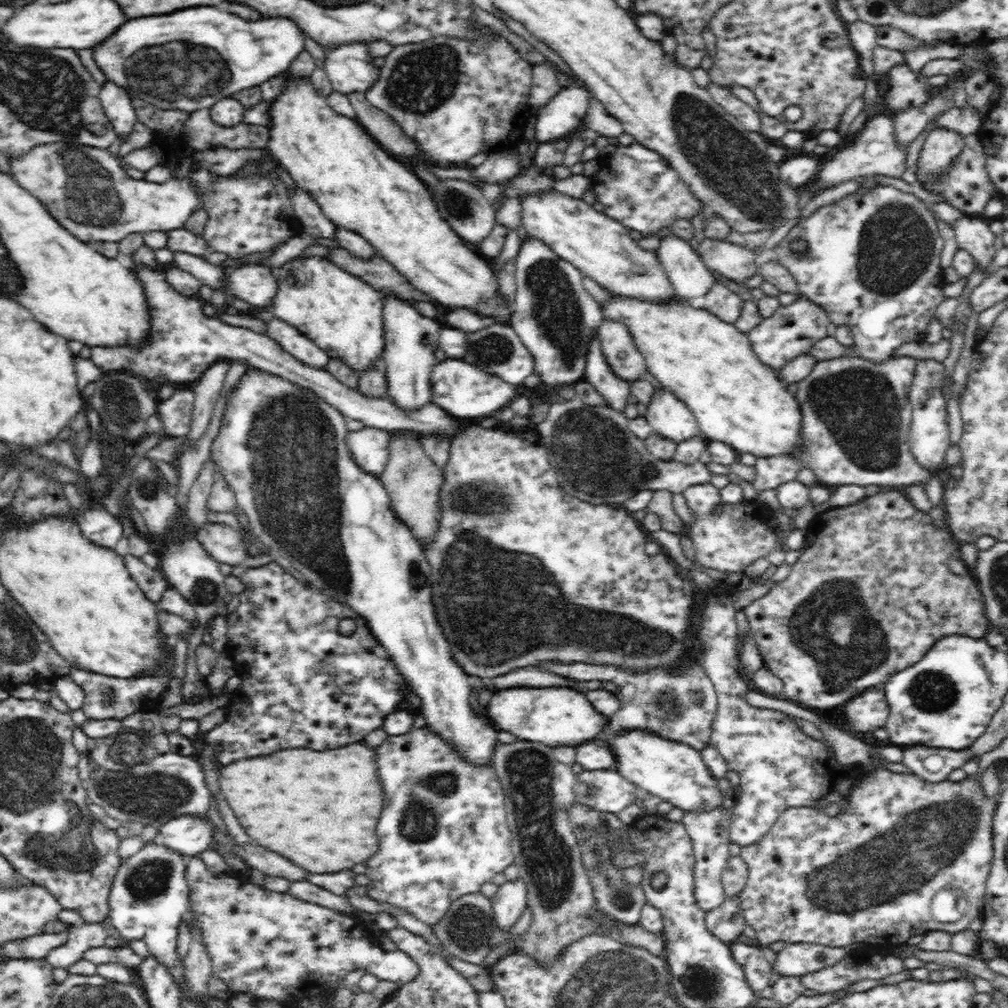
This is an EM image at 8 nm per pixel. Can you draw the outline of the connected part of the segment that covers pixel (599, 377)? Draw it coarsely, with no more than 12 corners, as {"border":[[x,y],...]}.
{"border":[[598,332],[587,355],[584,380],[620,413],[630,384],[616,377],[602,353]]}

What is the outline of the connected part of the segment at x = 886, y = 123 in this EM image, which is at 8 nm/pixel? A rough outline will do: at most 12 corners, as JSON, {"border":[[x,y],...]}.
{"border":[[877,115],[819,168],[813,194],[870,175],[900,178],[907,148]]}

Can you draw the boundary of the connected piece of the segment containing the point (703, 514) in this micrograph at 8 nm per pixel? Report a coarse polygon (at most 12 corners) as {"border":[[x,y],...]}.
{"border":[[693,485],[684,499],[696,562],[744,572],[776,547],[772,520],[724,502],[718,488]]}

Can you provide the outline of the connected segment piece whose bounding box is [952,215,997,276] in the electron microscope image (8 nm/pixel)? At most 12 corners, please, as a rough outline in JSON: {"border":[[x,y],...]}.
{"border":[[978,216],[952,227],[959,248],[986,268],[997,253],[997,236]]}

